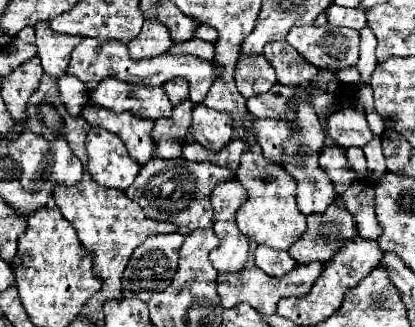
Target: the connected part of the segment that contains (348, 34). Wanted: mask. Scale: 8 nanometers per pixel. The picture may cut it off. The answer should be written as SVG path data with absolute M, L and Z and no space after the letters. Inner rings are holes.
M335 25L295 27L287 35L287 43L301 53L311 65L321 69L355 67L359 59L359 31Z

